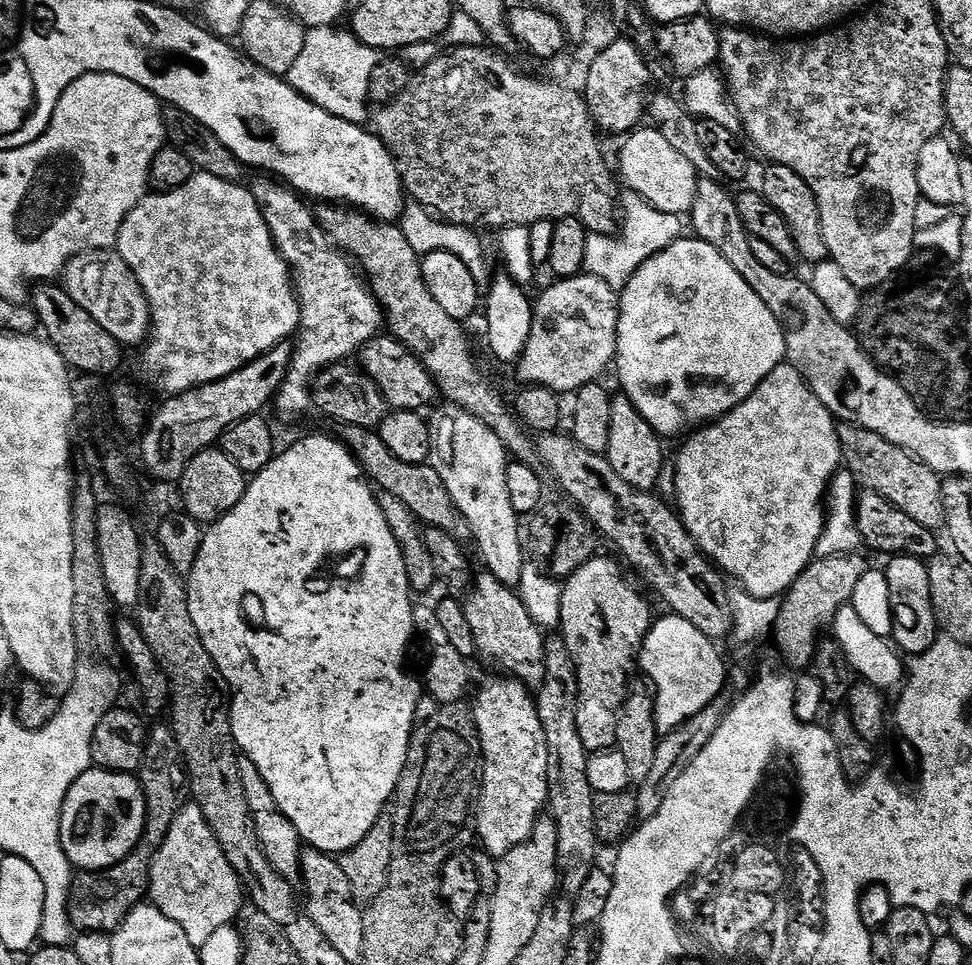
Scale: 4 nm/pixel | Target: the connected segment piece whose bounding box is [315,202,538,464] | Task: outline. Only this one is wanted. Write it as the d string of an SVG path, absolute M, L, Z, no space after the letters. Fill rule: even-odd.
M340 202L321 203L315 214L324 233L336 243L337 248L348 253L365 277L370 278L371 290L380 307L386 310L387 331L405 344L419 358L422 366L426 366L434 378L437 393L444 396L447 403L458 405L474 414L478 422L490 426L509 457L521 464L532 464L538 456L533 437L513 415L509 405L508 408L504 405L499 390L488 384L487 378L480 373L468 345L468 336L464 333L465 325L450 318L450 314L438 306L434 294L430 294L422 278L422 256L410 246L402 228L392 222L373 220L367 212Z

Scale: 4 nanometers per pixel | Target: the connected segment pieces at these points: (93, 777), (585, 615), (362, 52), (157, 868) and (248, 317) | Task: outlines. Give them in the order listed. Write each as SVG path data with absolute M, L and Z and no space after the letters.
M89 770L76 779L67 798L62 802L60 841L73 869L103 872L105 868L122 862L140 845L146 825L148 825L148 807L142 786L135 775L127 772Z
M603 554L563 581L558 632L576 678L578 734L590 754L615 749L620 714L630 691L628 671L637 663L640 645L653 623L654 615L624 581L623 570Z
M340 26L307 29L302 55L294 66L290 66L286 79L294 90L298 90L298 94L322 106L322 110L346 122L364 126L370 120L370 74L374 74L374 66L378 66L382 52L381 49L366 46L351 30L344 29L343 32L342 29Z
M188 803L178 818L174 818L174 826L170 826L162 846L156 851L150 881L151 903L162 910L166 918L178 922L178 926L186 930L186 938L199 946L241 915L240 892L242 896L240 876L230 862L226 862L226 854L222 854L222 846L218 846L210 822L206 822L196 803Z
M197 174L193 176L190 182L186 182L186 186L182 186L178 190L173 192L161 192L159 194L145 195L141 200L138 207L135 208L132 213L126 218L126 222L122 222L122 230L120 231L120 237L116 239L116 248L119 251L120 257L126 262L126 266L130 266L130 270L138 278L138 282L142 286L142 290L146 294L148 299L148 308L152 311L152 331L150 333L150 339L143 345L142 351L144 351L144 372L148 376L153 376L154 379L160 383L160 388L164 391L164 394L175 394L178 392L189 392L191 388L196 387L198 384L209 384L215 380L221 380L226 378L230 374L234 374L234 370L238 370L242 366L246 366L254 358L258 358L262 354L269 352L276 344L285 343L299 329L300 327L300 301L296 299L296 293L294 291L294 281L290 275L290 269L288 263L285 262L283 256L281 256L279 250L276 248L276 241L273 240L270 230L266 226L266 222L262 218L260 208L254 202L251 191L247 187L240 184L231 184L225 180L219 180L213 176L206 176L203 174Z

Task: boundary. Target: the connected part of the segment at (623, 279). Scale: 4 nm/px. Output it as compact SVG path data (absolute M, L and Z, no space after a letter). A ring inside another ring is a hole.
M625 191L619 197L618 204L622 209L622 227L617 236L589 233L586 244L584 272L587 275L602 278L611 288L620 290L636 273L638 266L654 254L666 250L675 240L681 239L681 217L671 216L662 210L652 208L637 192Z

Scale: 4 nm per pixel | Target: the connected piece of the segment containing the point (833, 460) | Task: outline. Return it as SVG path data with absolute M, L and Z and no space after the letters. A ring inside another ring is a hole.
M785 362L779 364L756 387L754 394L750 394L750 398L746 398L734 410L730 410L726 415L721 416L719 420L713 420L707 426L693 431L688 438L689 440L681 446L680 453L676 456L676 504L674 503L674 508L680 520L684 523L684 528L691 534L692 541L708 557L709 561L729 581L731 581L730 579L737 580L744 587L741 589L747 595L756 596L760 600L783 597L789 586L812 563L816 546L824 532L828 485L831 484L832 477L836 475L842 464L842 449L837 421L828 413L826 406L822 406L822 402L818 402L818 398L810 390L808 383L800 377L797 368Z

